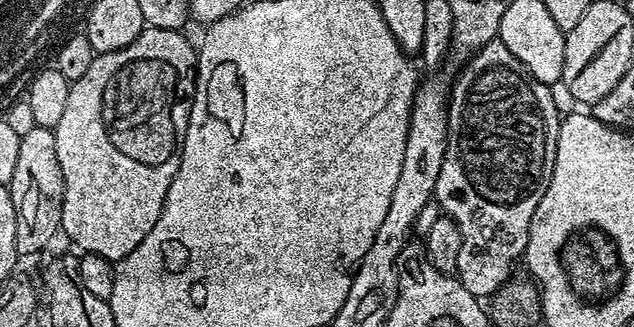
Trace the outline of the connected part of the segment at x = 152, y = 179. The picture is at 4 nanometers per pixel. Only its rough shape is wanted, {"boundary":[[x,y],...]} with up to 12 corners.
{"boundary":[[183,30],[99,53],[55,127],[63,234],[125,259],[178,173]]}

